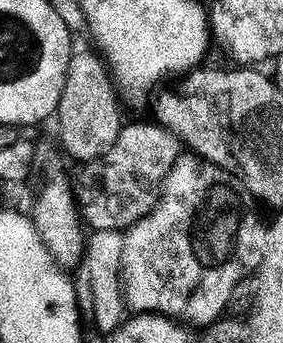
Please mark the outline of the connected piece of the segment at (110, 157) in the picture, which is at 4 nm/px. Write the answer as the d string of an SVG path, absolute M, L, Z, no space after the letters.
M154 120L120 125L117 140L102 156L84 162L73 174L75 204L92 231L124 231L151 211L168 172L185 146L172 130Z

